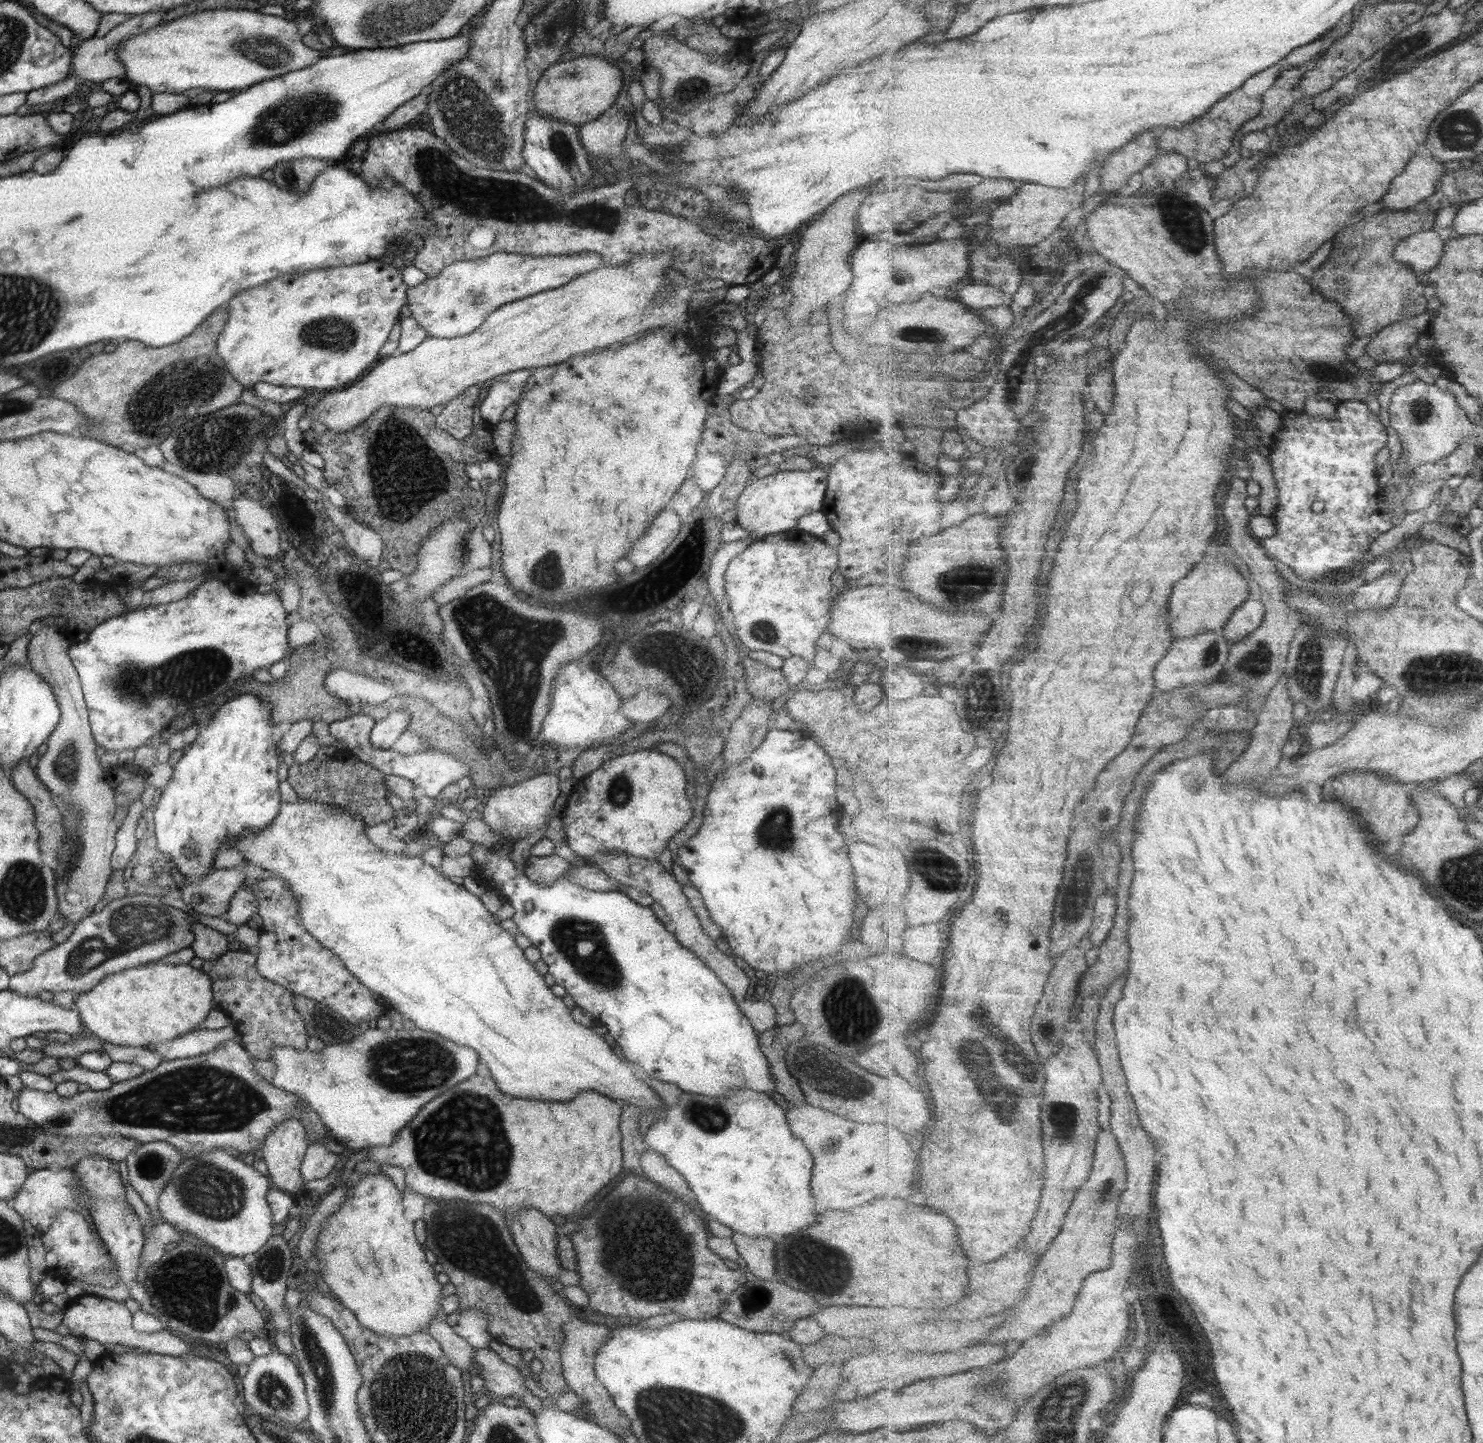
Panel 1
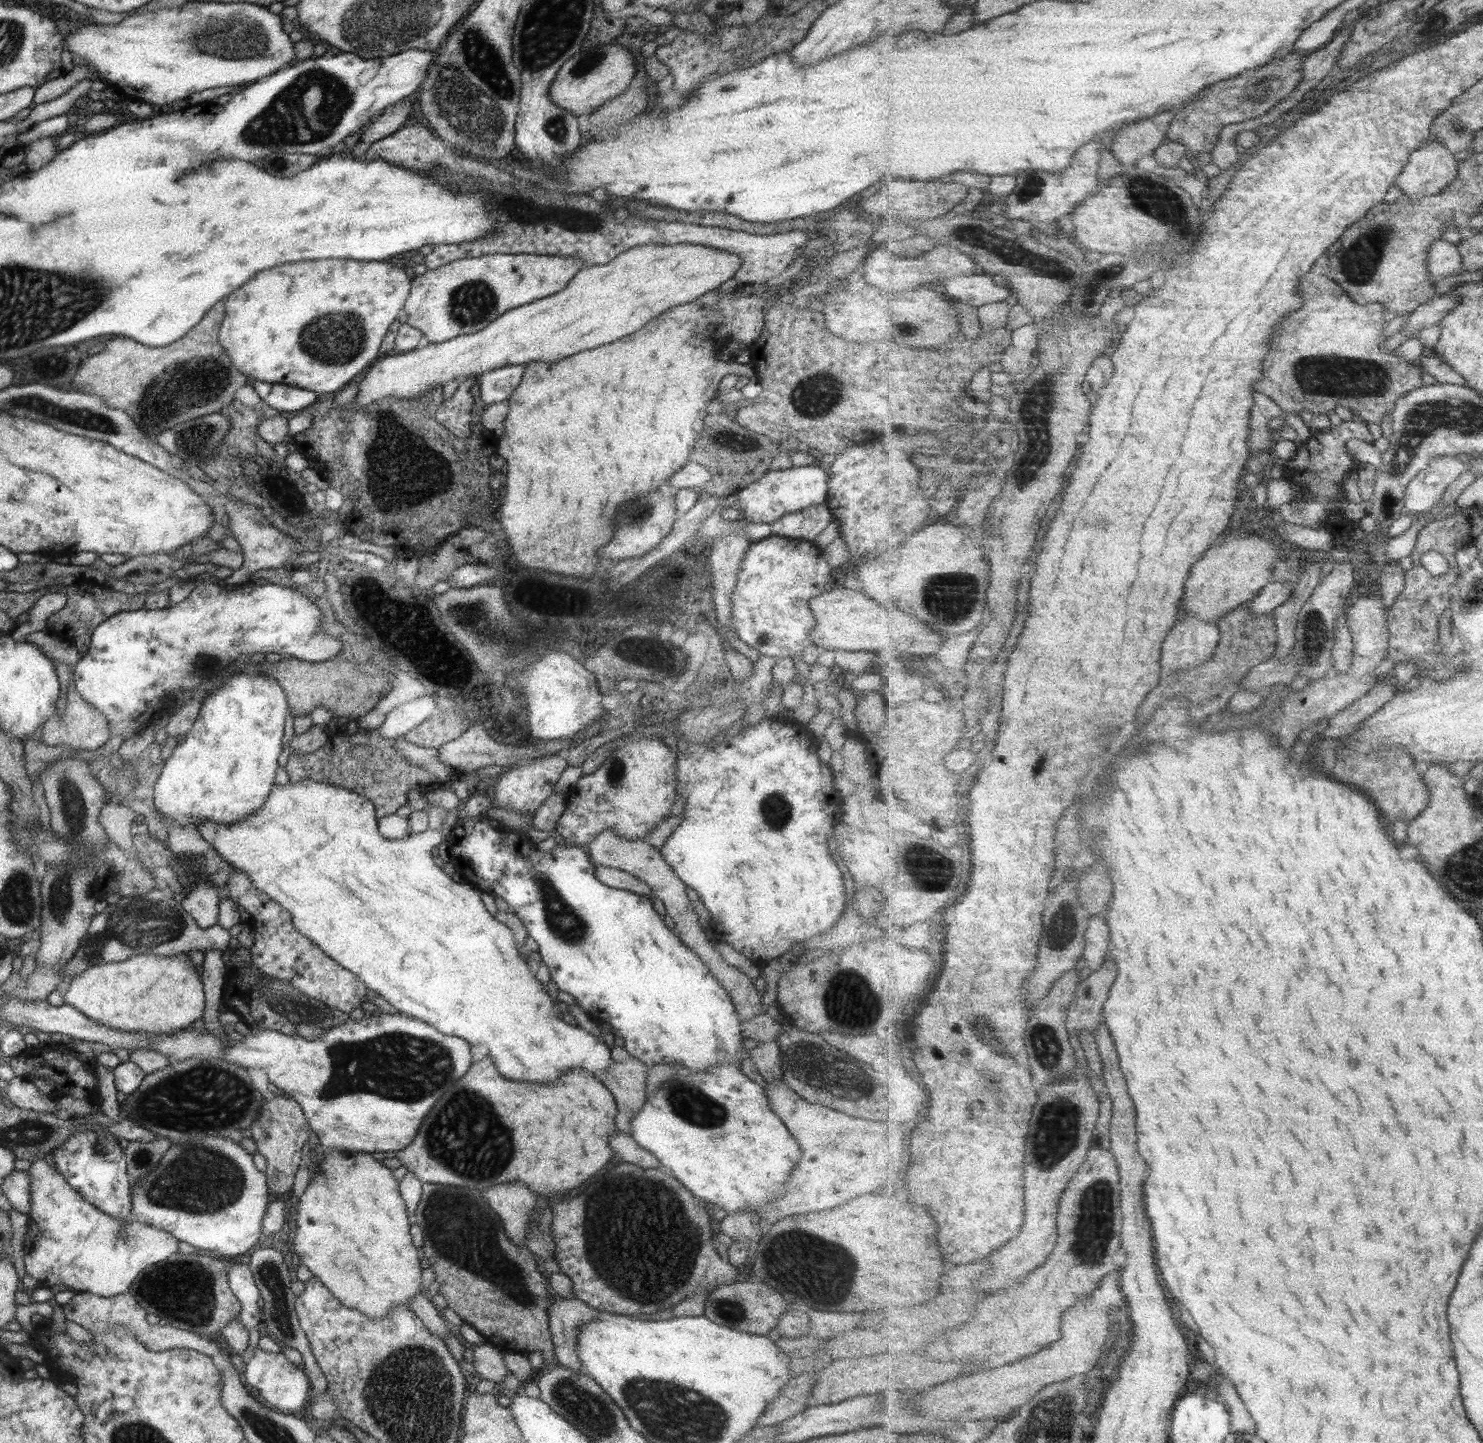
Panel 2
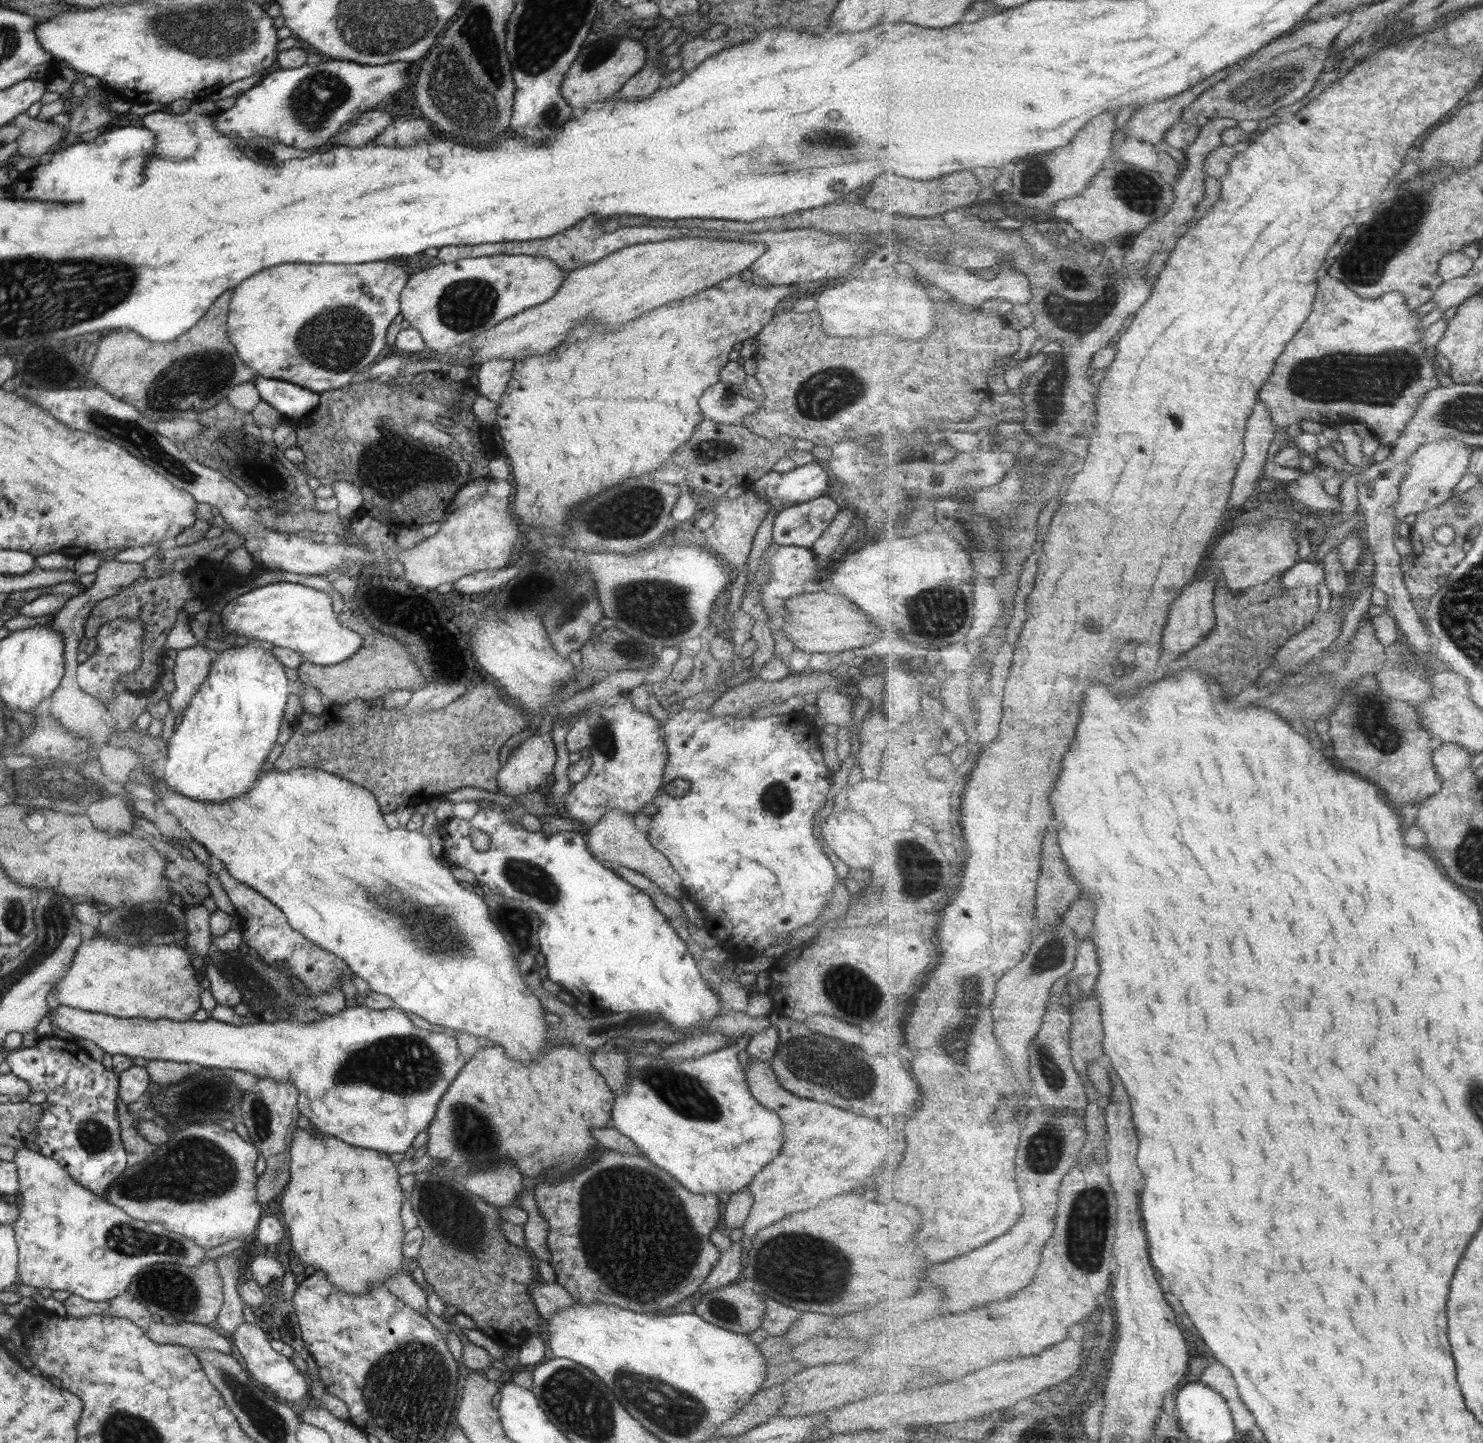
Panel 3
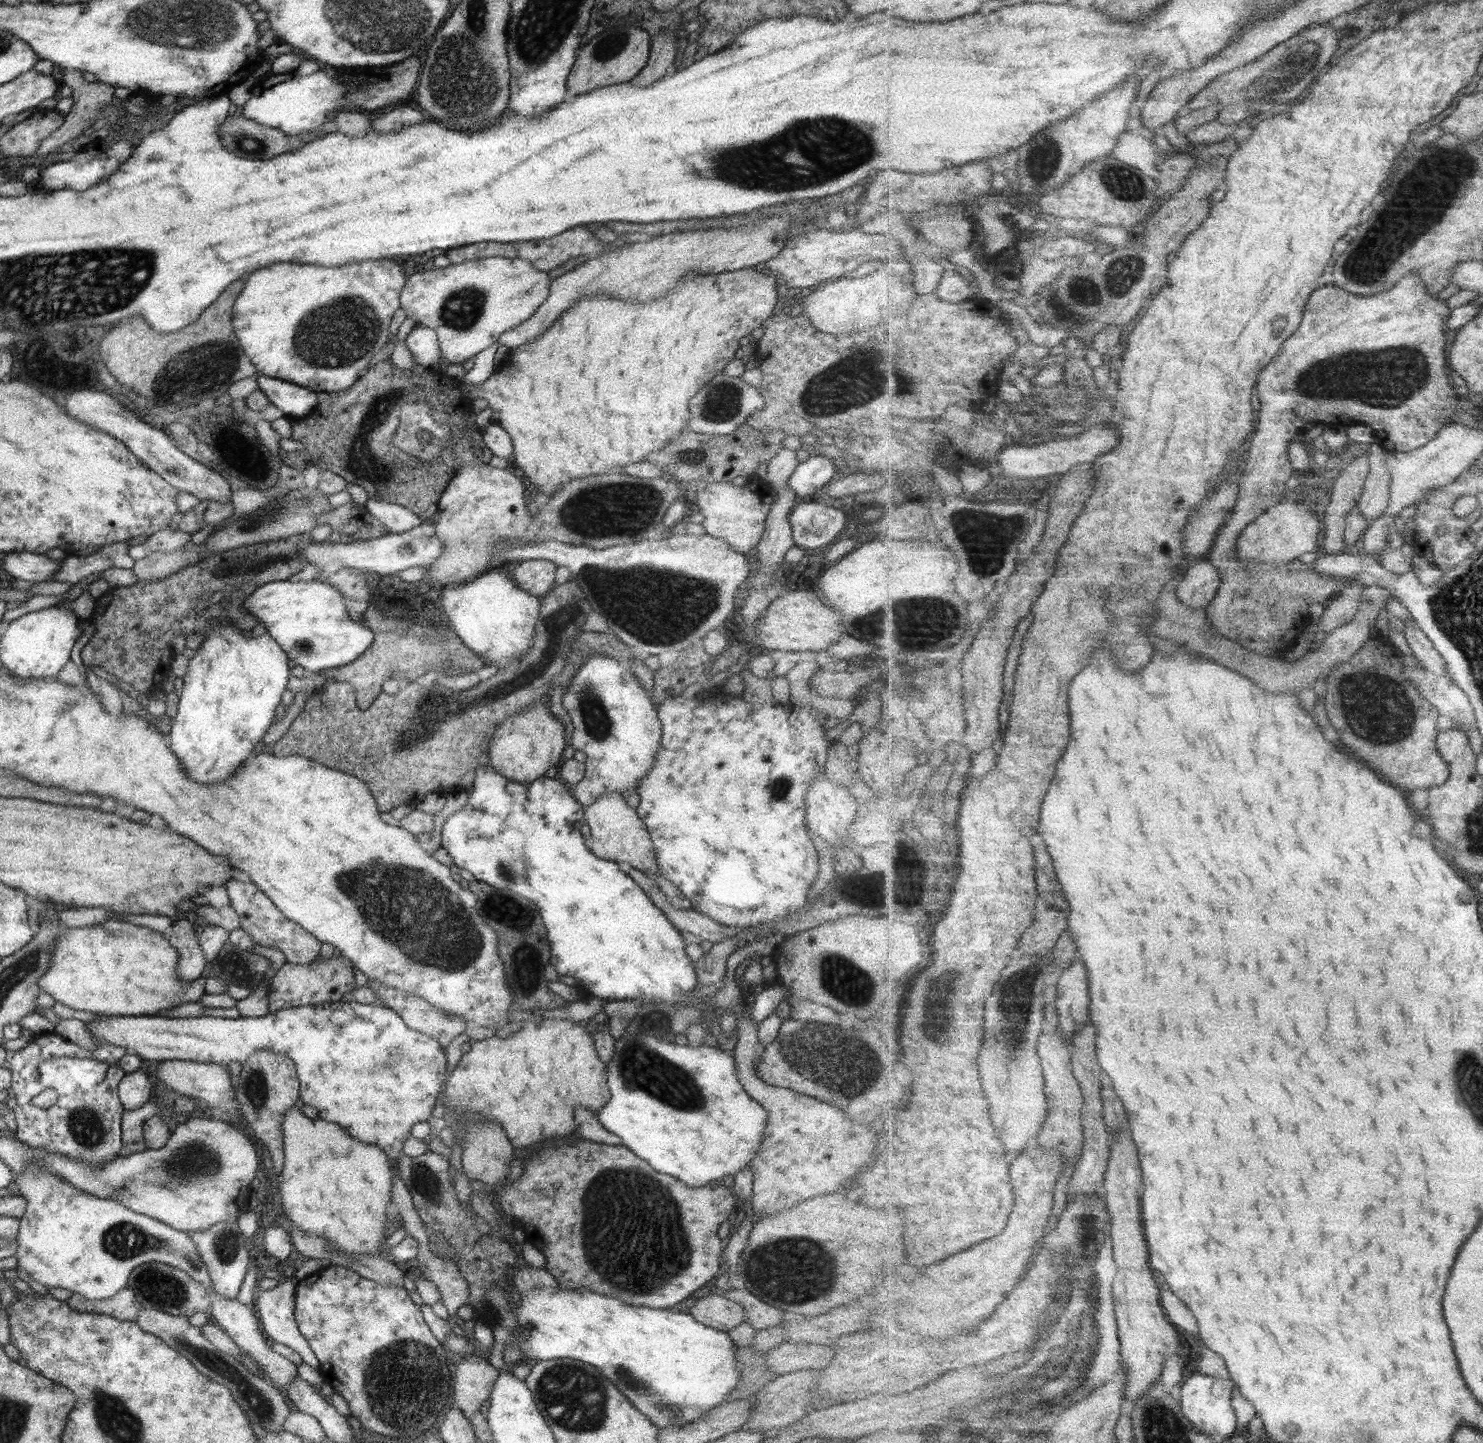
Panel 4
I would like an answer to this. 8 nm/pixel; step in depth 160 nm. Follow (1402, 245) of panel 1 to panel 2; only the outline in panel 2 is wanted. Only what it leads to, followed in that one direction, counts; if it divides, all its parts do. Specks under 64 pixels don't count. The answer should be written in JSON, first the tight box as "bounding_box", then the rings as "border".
{"bounding_box":[1426,240,1464,278],"border":[[[1438,240],[1430,246],[1426,268],[1433,276],[1443,278],[1461,272],[1464,269],[1463,261],[1457,244]]]}

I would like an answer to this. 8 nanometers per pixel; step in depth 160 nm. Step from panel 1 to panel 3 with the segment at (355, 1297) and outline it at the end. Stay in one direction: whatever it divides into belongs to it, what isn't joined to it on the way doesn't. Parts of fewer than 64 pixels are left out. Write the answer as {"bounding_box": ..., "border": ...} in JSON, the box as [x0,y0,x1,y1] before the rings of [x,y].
{"bounding_box":[280,1125,406,1295],"border":[[[312,1125],[308,1131],[296,1128],[296,1133],[292,1134],[292,1141],[290,1142],[290,1177],[286,1184],[285,1193],[283,1193],[280,1200],[281,1216],[285,1226],[287,1226],[287,1232],[289,1232],[291,1248],[297,1254],[301,1263],[305,1266],[313,1266],[315,1271],[320,1270],[323,1272],[327,1282],[333,1287],[339,1288],[339,1291],[347,1293],[347,1295],[363,1295],[363,1292],[371,1290],[371,1287],[383,1285],[390,1276],[400,1272],[403,1267],[402,1264],[405,1263],[401,1243],[406,1232],[403,1230],[400,1217],[402,1192],[398,1185],[399,1176],[396,1165],[387,1157],[386,1153],[345,1144],[339,1139],[318,1132]]]}

